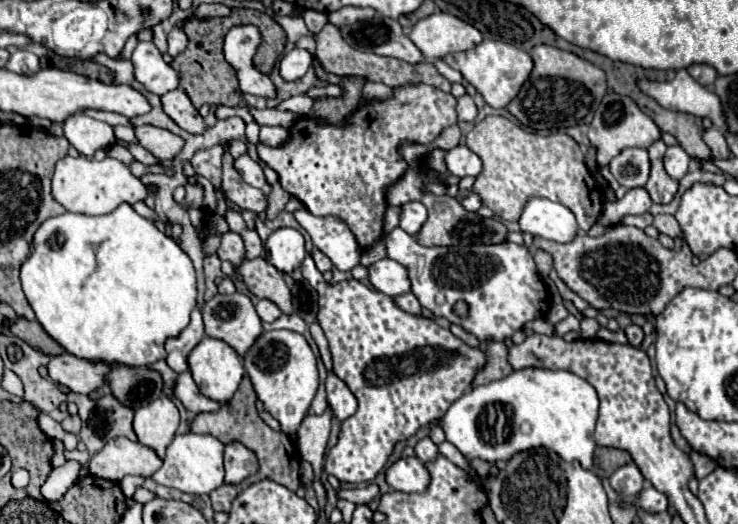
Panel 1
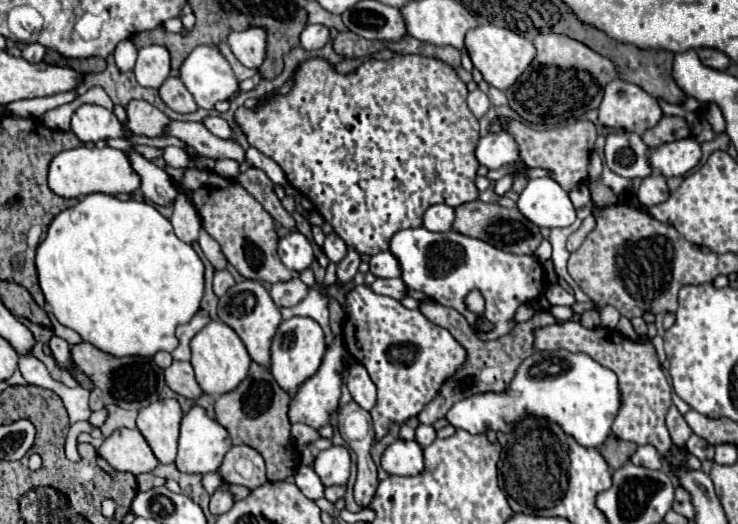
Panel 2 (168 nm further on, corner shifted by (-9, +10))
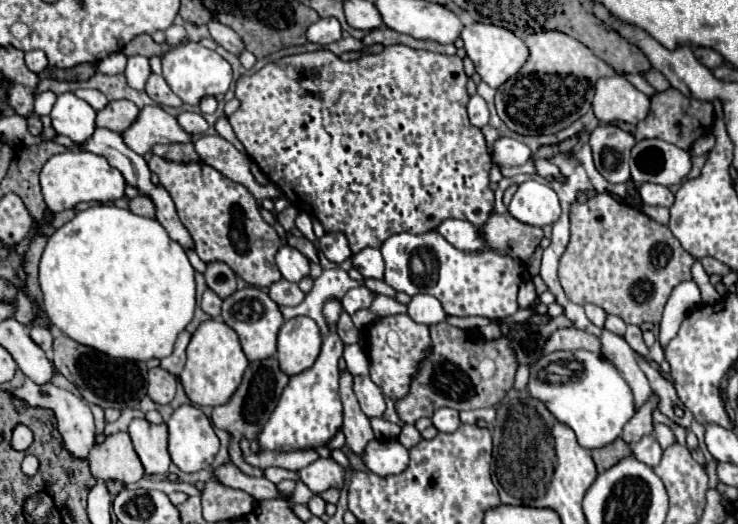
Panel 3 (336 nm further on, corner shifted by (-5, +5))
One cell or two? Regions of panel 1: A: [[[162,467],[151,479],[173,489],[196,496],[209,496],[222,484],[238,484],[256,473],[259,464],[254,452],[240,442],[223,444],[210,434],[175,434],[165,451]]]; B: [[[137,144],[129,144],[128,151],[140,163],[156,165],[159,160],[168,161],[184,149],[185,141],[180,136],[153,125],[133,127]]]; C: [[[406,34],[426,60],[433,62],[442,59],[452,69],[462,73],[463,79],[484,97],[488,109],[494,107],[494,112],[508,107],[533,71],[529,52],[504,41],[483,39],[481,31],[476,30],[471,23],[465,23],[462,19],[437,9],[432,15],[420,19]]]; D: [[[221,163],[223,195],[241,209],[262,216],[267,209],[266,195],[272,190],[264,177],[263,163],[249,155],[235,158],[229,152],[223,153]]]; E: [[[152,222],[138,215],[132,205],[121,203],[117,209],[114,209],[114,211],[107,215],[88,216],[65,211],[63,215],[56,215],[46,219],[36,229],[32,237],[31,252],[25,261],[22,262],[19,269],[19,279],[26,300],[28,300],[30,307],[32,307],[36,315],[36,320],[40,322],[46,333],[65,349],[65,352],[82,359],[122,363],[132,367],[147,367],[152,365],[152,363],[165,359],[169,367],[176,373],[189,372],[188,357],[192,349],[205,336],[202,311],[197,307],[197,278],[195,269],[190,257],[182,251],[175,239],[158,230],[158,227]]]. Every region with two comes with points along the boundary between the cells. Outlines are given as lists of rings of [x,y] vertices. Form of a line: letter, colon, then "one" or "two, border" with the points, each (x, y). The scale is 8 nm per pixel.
A: two, border (225, 444), (222, 449), (225, 483)
B: two, border (138, 144), (141, 144), (159, 159)
C: two, border (483, 39), (469, 50), (444, 54), (440, 58)
D: two, border (235, 158), (232, 165), (239, 175), (246, 182), (259, 188), (265, 196)
E: two, border (196, 305), (191, 310), (189, 323), (177, 336), (170, 338), (165, 343), (166, 359)

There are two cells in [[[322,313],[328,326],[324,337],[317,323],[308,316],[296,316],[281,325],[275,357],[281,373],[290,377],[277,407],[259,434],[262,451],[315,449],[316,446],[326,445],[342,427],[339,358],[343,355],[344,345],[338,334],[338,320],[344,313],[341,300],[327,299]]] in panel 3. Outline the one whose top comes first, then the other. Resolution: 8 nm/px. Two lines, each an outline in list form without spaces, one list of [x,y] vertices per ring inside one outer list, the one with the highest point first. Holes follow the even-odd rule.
[[[327,299],[322,313],[328,326],[328,333],[322,337],[319,357],[311,368],[289,377],[289,383],[281,394],[277,407],[259,434],[262,451],[315,449],[316,446],[326,445],[342,427],[339,358],[343,355],[344,345],[338,334],[338,320],[344,313],[341,300]]]
[[[296,316],[284,321],[277,335],[276,359],[281,373],[295,376],[313,366],[319,357],[322,334],[308,316]]]

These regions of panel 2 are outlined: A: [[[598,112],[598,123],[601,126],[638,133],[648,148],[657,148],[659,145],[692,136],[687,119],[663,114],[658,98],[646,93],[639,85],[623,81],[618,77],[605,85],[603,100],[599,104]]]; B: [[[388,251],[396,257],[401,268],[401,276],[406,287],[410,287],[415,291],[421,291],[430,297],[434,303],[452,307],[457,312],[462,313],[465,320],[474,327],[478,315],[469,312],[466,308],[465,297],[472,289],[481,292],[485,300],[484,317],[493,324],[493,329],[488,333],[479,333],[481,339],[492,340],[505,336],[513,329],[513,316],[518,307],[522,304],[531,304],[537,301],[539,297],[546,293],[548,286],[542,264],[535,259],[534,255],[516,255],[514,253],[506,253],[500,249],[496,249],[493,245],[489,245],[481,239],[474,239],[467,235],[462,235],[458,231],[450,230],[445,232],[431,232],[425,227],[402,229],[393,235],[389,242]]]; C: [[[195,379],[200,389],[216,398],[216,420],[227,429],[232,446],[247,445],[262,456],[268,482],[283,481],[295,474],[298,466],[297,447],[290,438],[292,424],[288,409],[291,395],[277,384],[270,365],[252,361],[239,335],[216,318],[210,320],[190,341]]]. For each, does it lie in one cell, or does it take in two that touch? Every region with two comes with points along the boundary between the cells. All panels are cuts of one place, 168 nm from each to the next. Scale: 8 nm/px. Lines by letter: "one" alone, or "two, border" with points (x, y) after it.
A: two, border (663, 114), (653, 126), (640, 136)
B: one
C: two, border (252, 361), (249, 364), (246, 375), (236, 386), (216, 398)

